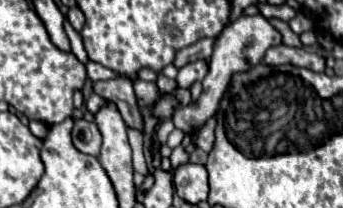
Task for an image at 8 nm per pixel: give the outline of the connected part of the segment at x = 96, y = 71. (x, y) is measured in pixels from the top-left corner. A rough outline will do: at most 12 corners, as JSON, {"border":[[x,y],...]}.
{"border":[[87,61],[85,69],[91,81],[117,79],[115,71]]}

